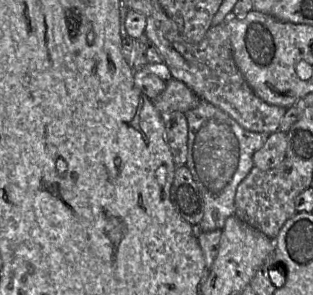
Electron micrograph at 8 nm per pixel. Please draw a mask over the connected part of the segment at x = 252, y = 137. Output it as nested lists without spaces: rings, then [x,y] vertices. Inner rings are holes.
[[[200,100],[185,116],[188,124],[186,166],[204,200],[204,215],[196,229],[200,232],[222,230],[227,218],[235,215],[237,187],[254,167],[253,155],[270,134],[244,129],[226,112],[205,100]]]

